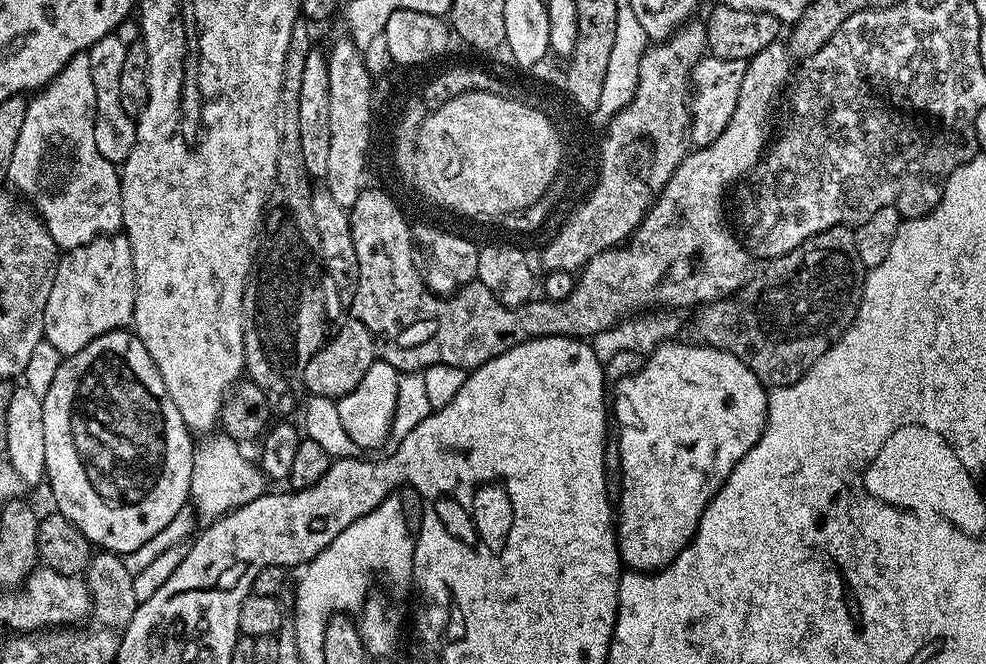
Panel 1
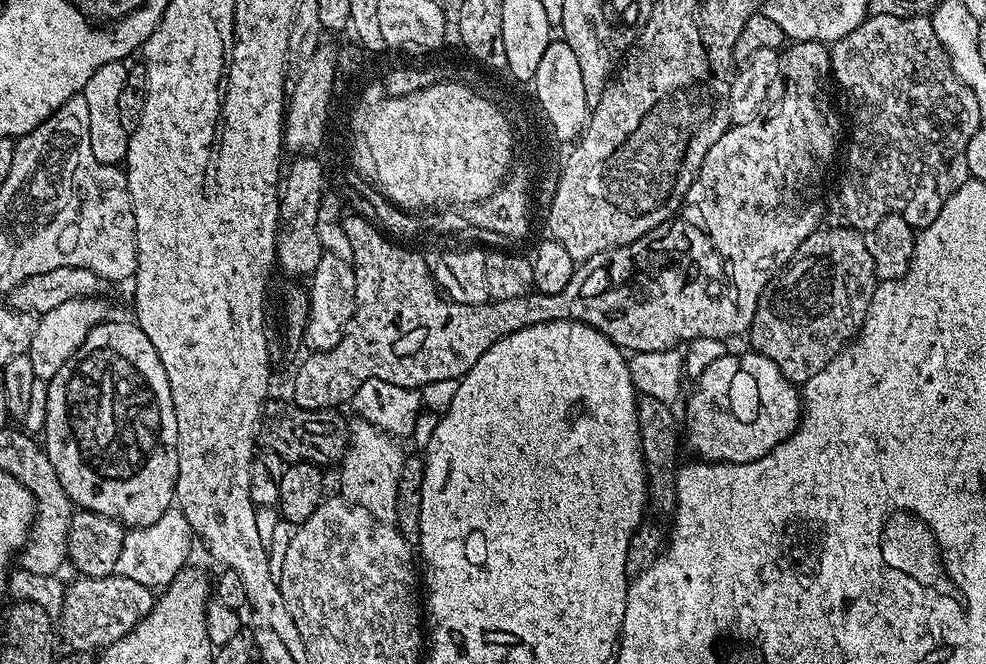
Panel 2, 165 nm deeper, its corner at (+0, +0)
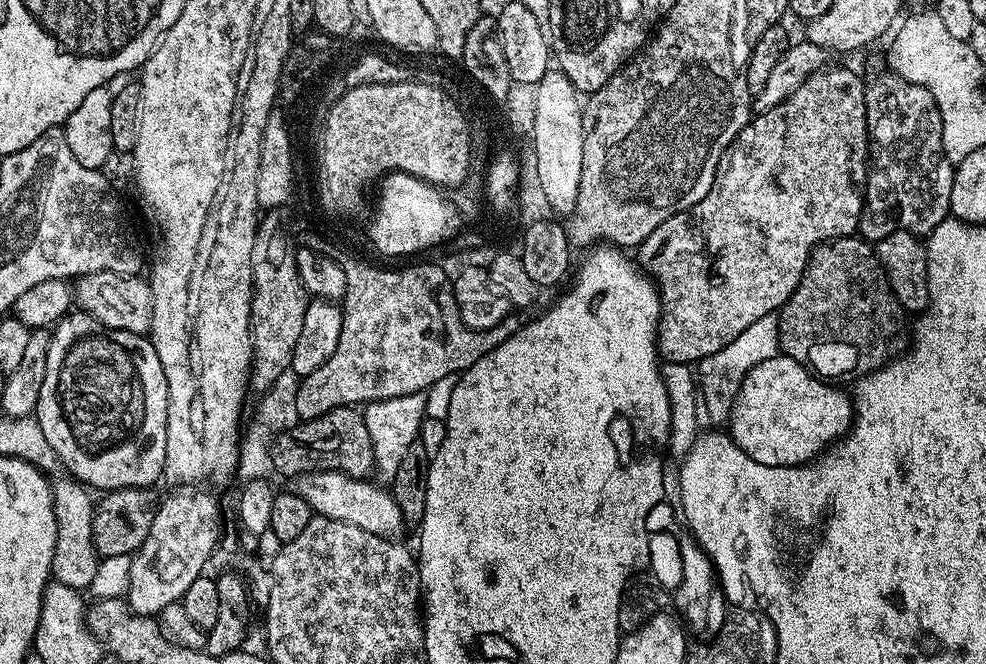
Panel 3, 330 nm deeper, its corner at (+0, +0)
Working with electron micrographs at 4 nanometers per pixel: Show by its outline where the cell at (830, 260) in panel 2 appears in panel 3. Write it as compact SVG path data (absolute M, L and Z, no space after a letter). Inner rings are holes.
M859 235L840 236L836 240L828 240L825 244L818 244L812 250L812 256L808 259L806 270L790 298L784 303L784 307L778 313L780 322L780 352L785 356L794 358L794 362L803 364L805 368L811 370L821 378L836 378L832 376L848 376L851 372L855 374L867 374L875 372L876 369L884 367L889 360L901 355L910 344L910 320L906 315L904 307L898 302L890 282L886 278L884 268L880 260L876 257L873 245Z

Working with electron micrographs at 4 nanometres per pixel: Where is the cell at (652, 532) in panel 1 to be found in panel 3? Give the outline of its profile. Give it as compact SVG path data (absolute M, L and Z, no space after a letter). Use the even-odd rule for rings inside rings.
M778 354L769 360L758 362L758 366L754 366L746 374L746 378L742 382L742 386L736 395L736 401L732 407L732 415L730 417L730 435L733 442L738 445L741 450L752 459L753 464L761 464L762 466L798 466L799 464L811 464L825 450L832 447L838 440L844 439L848 434L849 428L852 426L854 419L854 400L851 395L848 396L840 388L835 388L835 383L825 382L821 377L813 374L803 364L794 362L794 358Z

